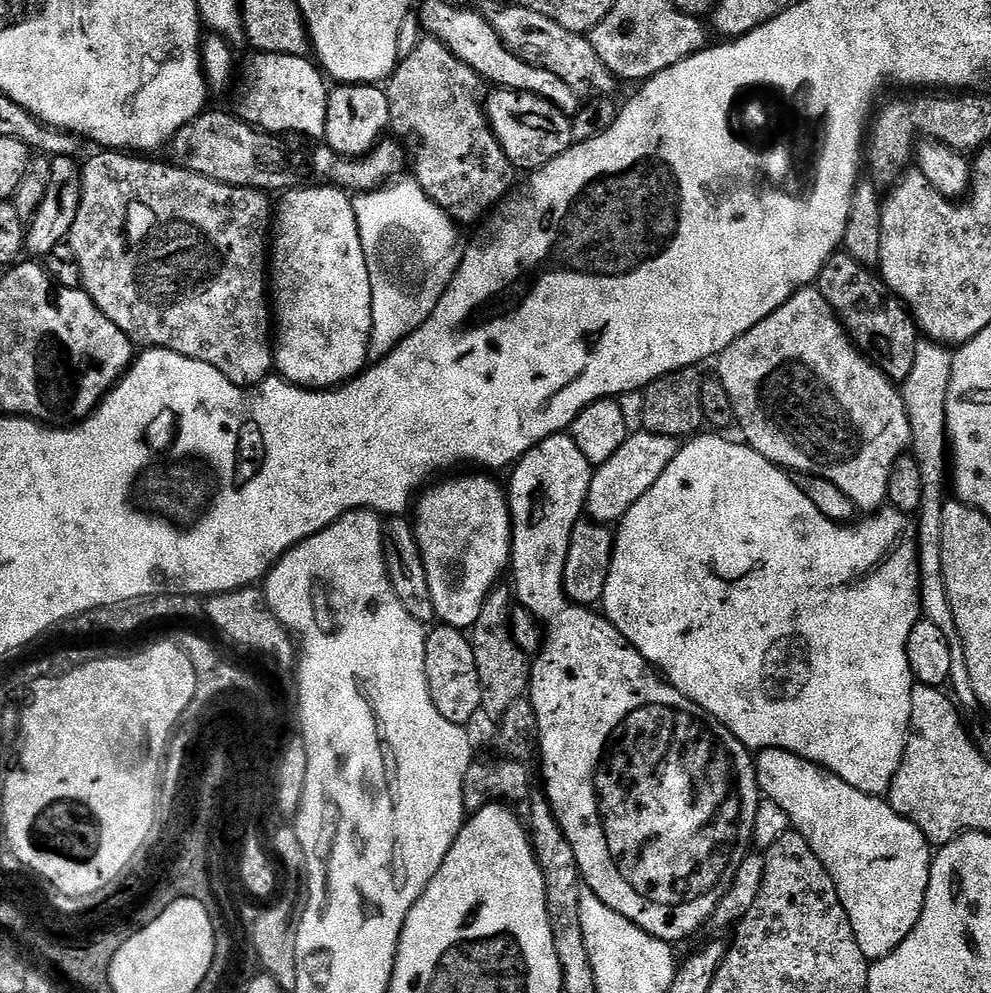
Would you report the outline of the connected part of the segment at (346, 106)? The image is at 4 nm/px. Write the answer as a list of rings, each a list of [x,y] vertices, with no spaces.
[[[336,84],[328,93],[323,143],[340,156],[366,156],[385,139],[392,122],[388,94],[374,84]]]

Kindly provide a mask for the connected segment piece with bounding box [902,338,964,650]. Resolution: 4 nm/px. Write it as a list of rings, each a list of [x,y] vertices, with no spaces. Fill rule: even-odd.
[[[921,339],[916,345],[914,366],[910,378],[902,381],[904,405],[910,418],[912,442],[910,455],[922,470],[922,506],[916,520],[916,557],[920,571],[920,611],[923,619],[934,622],[938,630],[946,634],[950,650],[964,648],[954,622],[954,610],[946,594],[946,578],[942,574],[942,510],[946,503],[944,480],[946,484],[946,459],[950,454],[948,427],[946,426],[946,390],[950,390],[953,353],[943,344],[934,340]]]

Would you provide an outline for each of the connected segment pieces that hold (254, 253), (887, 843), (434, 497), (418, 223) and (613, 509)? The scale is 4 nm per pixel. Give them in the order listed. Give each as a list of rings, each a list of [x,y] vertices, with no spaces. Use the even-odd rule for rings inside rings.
[[[100,150],[97,156],[92,156],[88,161],[83,161],[82,171],[80,174],[80,209],[78,210],[78,218],[74,222],[74,226],[70,230],[67,243],[74,250],[74,258],[78,258],[78,270],[80,271],[80,283],[88,297],[98,306],[98,310],[102,310],[102,314],[106,314],[106,318],[110,318],[110,322],[114,322],[114,326],[118,326],[118,330],[122,330],[137,345],[149,348],[165,348],[174,354],[182,354],[191,360],[198,362],[206,362],[210,366],[218,369],[222,375],[228,377],[231,384],[238,384],[242,388],[251,388],[260,384],[263,380],[269,379],[270,373],[274,368],[274,320],[270,315],[270,304],[266,299],[266,277],[270,272],[270,229],[274,224],[274,204],[268,201],[269,193],[258,188],[239,188],[237,184],[224,184],[220,180],[211,180],[197,172],[191,172],[187,166],[177,166],[175,163],[155,164],[155,159],[145,158],[140,154],[125,154],[120,150]]]
[[[766,748],[755,757],[754,763],[761,793],[786,810],[786,818],[790,818],[794,831],[810,842],[810,850],[818,854],[818,862],[822,862],[826,874],[834,878],[834,890],[838,890],[842,910],[846,910],[846,918],[850,918],[854,938],[858,938],[858,947],[865,958],[870,962],[881,960],[886,954],[898,950],[910,930],[914,930],[926,902],[934,848],[922,830],[895,812],[887,799],[854,790],[854,786],[842,782],[838,774],[793,752]]]
[[[453,475],[441,479],[436,482],[441,484],[433,483],[425,487],[414,504],[414,527],[418,546],[422,550],[422,562],[426,566],[426,578],[430,582],[430,598],[434,598],[436,620],[461,630],[470,630],[474,622],[478,622],[484,601],[489,592],[497,587],[499,580],[496,579],[503,572],[505,575],[512,559],[512,515],[505,489],[498,481],[488,477],[491,475],[480,475],[484,476]]]
[[[404,179],[385,183],[373,192],[359,193],[354,200],[358,234],[362,238],[362,254],[366,254],[366,270],[370,270],[372,333],[368,343],[368,359],[372,362],[388,356],[398,342],[402,342],[415,328],[422,326],[426,318],[430,318],[434,306],[438,306],[442,294],[450,286],[462,255],[461,229],[456,221],[424,193],[416,179]]]
[[[639,431],[628,435],[626,442],[606,462],[602,462],[592,473],[586,512],[598,524],[615,525],[662,478],[662,470],[674,462],[681,441],[674,436],[659,436],[653,432]]]

